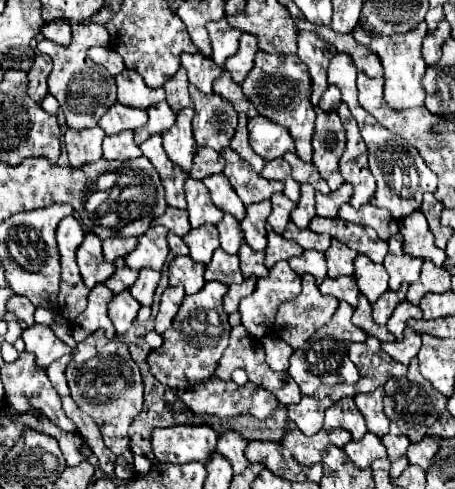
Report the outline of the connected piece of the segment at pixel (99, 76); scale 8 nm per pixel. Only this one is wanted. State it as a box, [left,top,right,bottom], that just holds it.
[38,22,116,128]

